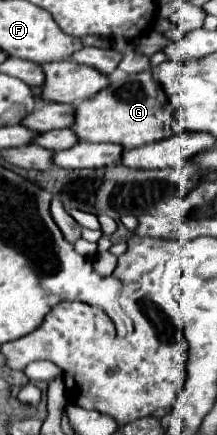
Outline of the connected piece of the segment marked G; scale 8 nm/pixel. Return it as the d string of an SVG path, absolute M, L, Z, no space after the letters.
M143 71L137 75L127 75L125 79L115 79L111 87L83 101L77 107L73 131L81 137L81 141L119 143L125 149L135 149L171 137L173 117L175 111L171 111L171 103L167 101L163 87L153 79L151 71Z

